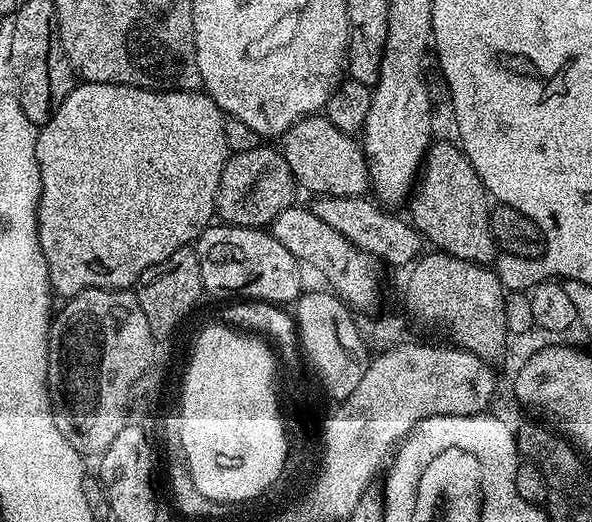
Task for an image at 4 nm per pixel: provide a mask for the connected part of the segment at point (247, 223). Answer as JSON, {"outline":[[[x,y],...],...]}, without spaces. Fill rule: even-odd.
{"outline":[[[263,143],[251,151],[230,156],[219,179],[215,213],[227,225],[237,225],[240,229],[265,229],[272,226],[279,211],[287,211],[287,207],[295,204],[293,189],[293,172],[287,167],[287,159],[280,148],[268,149],[268,144]]]}

